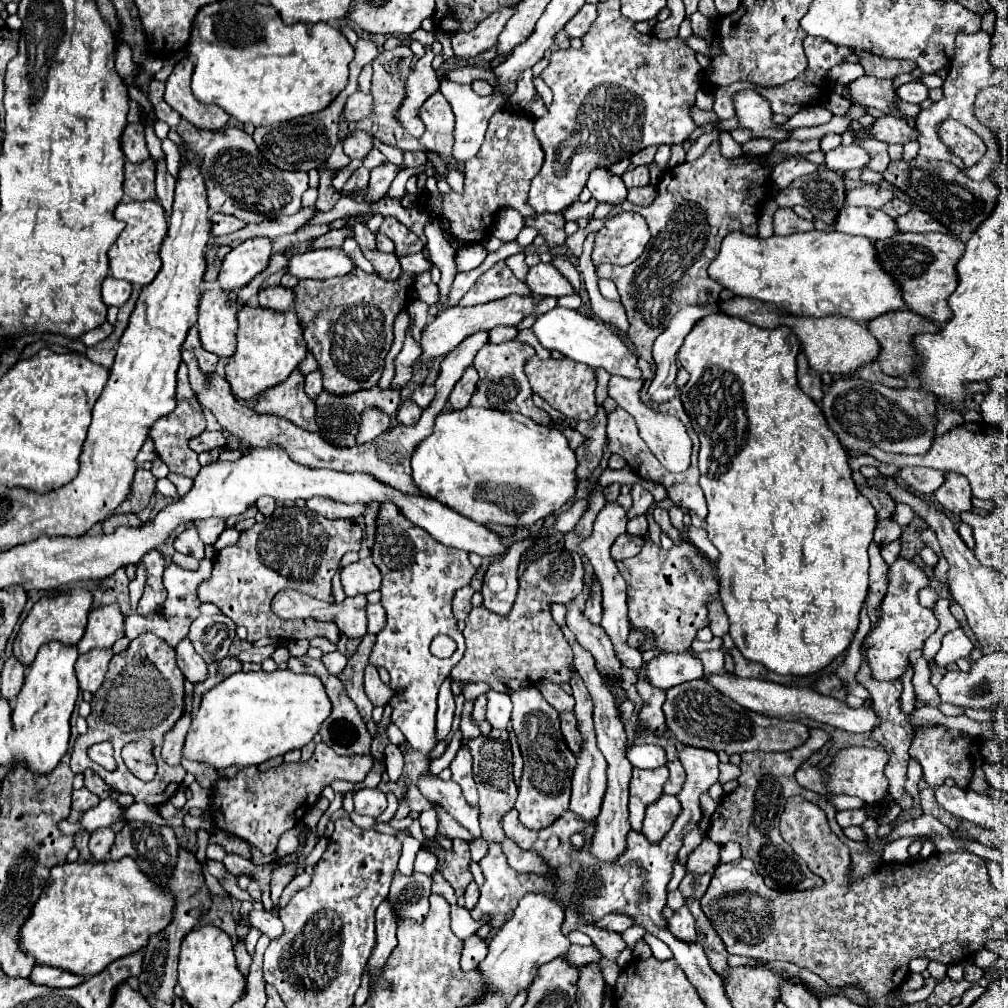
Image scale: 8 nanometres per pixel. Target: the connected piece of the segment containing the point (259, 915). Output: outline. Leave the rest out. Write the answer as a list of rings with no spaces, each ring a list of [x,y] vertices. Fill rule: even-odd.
[[[252,910],[246,918],[238,918],[238,926],[244,926],[246,920],[256,926],[260,932],[268,934],[270,938],[276,938],[282,934],[282,922],[274,916],[270,916],[266,910]]]

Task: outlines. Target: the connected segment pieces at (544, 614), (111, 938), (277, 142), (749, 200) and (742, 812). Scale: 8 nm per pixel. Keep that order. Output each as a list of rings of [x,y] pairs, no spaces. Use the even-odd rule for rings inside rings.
[[[554,550],[530,562],[520,576],[518,596],[508,614],[494,614],[486,606],[472,608],[464,628],[466,654],[462,662],[452,668],[452,680],[486,682],[492,690],[504,694],[512,694],[528,684],[538,684],[540,680],[550,680],[558,686],[570,684],[574,674],[572,648],[560,632],[560,626],[552,620],[550,606],[554,602],[572,602],[582,588],[584,564],[578,552]]]
[[[132,858],[54,866],[48,886],[18,930],[18,948],[24,954],[32,954],[38,964],[30,974],[30,982],[48,988],[78,986],[84,978],[98,974],[116,958],[142,950],[150,934],[158,934],[170,924],[172,906],[172,896],[164,890],[156,890],[156,886],[140,874]],[[52,966],[62,970],[52,970]]]
[[[360,38],[356,42],[354,50],[356,50],[356,58],[350,64],[348,84],[332,100],[330,106],[326,106],[320,112],[308,114],[308,116],[300,116],[300,118],[290,120],[290,122],[282,122],[282,124],[276,124],[276,126],[266,126],[266,128],[262,126],[262,128],[256,128],[254,130],[254,142],[256,142],[258,150],[264,154],[264,158],[270,164],[274,164],[274,166],[278,166],[282,170],[302,170],[302,172],[310,172],[312,168],[316,168],[316,166],[320,166],[320,164],[324,164],[328,160],[328,156],[332,154],[336,142],[340,140],[338,138],[338,124],[340,124],[340,116],[342,116],[346,98],[352,92],[358,90],[358,76],[360,76],[362,68],[378,56],[378,48],[370,40],[364,40],[364,38]]]
[[[784,140],[776,148],[784,154],[782,160],[772,160],[772,156],[750,156],[724,158],[720,152],[720,142],[712,142],[708,150],[694,162],[678,164],[662,172],[656,186],[656,198],[650,206],[636,206],[632,202],[622,202],[613,208],[606,218],[592,218],[584,230],[566,238],[566,246],[574,256],[582,254],[582,246],[590,232],[604,226],[606,220],[624,210],[638,212],[646,218],[652,238],[644,254],[628,266],[598,266],[600,278],[610,278],[620,292],[620,302],[626,310],[630,330],[628,338],[636,348],[636,354],[654,364],[652,344],[664,332],[664,326],[672,316],[686,306],[712,306],[718,302],[722,288],[708,278],[706,268],[716,258],[720,244],[732,230],[742,230],[744,234],[758,234],[758,218],[766,202],[772,196],[774,182],[772,170],[790,158],[804,158],[812,150],[820,150],[820,140]]]
[[[810,728],[808,740],[790,750],[790,752],[744,752],[742,754],[742,764],[740,764],[740,788],[720,802],[718,810],[712,814],[710,822],[710,838],[716,844],[726,844],[726,842],[740,842],[742,846],[742,856],[750,858],[756,864],[756,870],[764,878],[764,884],[772,890],[782,890],[782,892],[796,892],[796,890],[812,890],[824,886],[824,880],[808,870],[808,866],[790,850],[790,846],[784,842],[780,836],[780,814],[784,810],[784,804],[790,796],[806,796],[806,800],[816,802],[828,818],[836,816],[836,808],[830,806],[826,800],[820,798],[820,794],[814,794],[810,790],[804,790],[794,774],[802,766],[808,756],[822,748],[830,736],[820,730],[820,728]]]

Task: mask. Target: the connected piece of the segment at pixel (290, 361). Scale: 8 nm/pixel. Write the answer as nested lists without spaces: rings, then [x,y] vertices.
[[[260,306],[238,310],[238,346],[226,364],[226,380],[238,400],[254,400],[264,390],[284,382],[306,356],[302,326],[294,312],[272,312]]]

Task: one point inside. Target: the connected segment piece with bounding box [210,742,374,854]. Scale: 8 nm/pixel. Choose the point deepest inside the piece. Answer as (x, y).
(258, 807)

